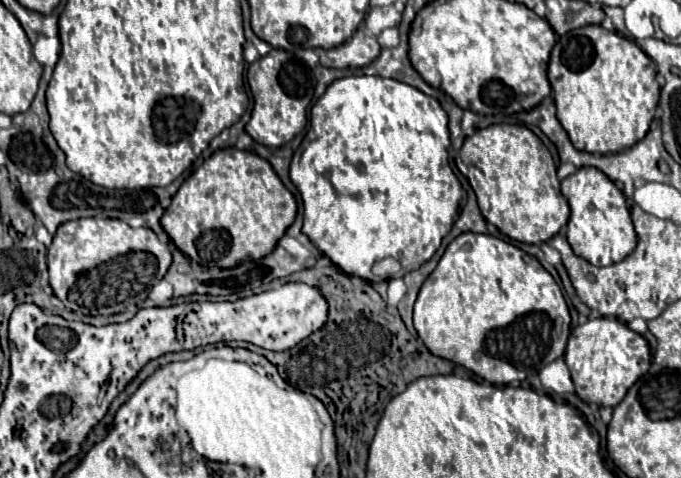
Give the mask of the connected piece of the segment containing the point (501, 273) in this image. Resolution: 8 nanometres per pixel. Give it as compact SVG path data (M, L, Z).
M461 233L449 243L439 265L419 291L413 323L421 341L433 355L459 363L493 385L523 381L527 375L553 363L565 353L571 333L571 317L563 293L543 265L519 247L481 233Z

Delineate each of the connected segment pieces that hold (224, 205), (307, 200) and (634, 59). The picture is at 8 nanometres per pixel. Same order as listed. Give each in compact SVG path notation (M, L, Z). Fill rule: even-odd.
M227 147L215 151L179 187L161 225L173 243L195 263L231 269L245 257L253 261L273 253L279 239L293 225L297 201L281 183L267 159Z
M353 75L353 77L343 77L343 79L333 81L327 87L325 95L313 105L313 109L311 109L311 127L309 127L301 147L295 151L293 161L291 161L291 181L299 189L301 199L303 199L303 209L305 209L303 211L303 233L339 269L343 269L349 275L357 275L361 279L367 279L367 281L373 279L373 273L371 273L373 263L383 259L383 257L393 257L403 265L399 275L403 275L407 271L413 271L413 269L419 269L425 261L429 261L433 257L433 253L441 245L441 239L451 231L453 221L457 219L463 197L465 197L465 193L461 189L461 183L457 181L453 169L449 167L448 148L451 143L449 133L447 113L441 109L441 105L433 97L421 93L419 89L415 89L411 85L405 85L405 83L395 81L395 79L381 79L381 77L367 77L367 75L361 75L361 77Z
M585 25L585 27L579 27L579 29L573 29L569 31L565 37L559 37L557 39L557 45L555 49L551 51L551 61L549 61L549 81L551 81L551 89L553 89L553 99L555 99L555 107L557 107L557 119L559 123L563 125L563 129L567 131L571 143L575 145L577 151L589 151L589 153L617 153L617 151L623 151L631 145L635 145L637 141L641 141L645 137L645 133L649 131L649 125L653 121L653 115L655 115L655 109L657 109L657 103L659 103L659 83L655 81L655 65L653 61L629 39L617 35L617 33L609 33L607 29L603 29L601 25Z

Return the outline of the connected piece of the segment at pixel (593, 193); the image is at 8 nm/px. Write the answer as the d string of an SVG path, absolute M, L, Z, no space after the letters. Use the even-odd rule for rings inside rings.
M581 167L561 181L561 193L569 201L571 217L567 225L567 239L575 255L591 265L613 265L625 259L637 245L637 235L631 223L631 213L625 195L615 183L595 167Z

